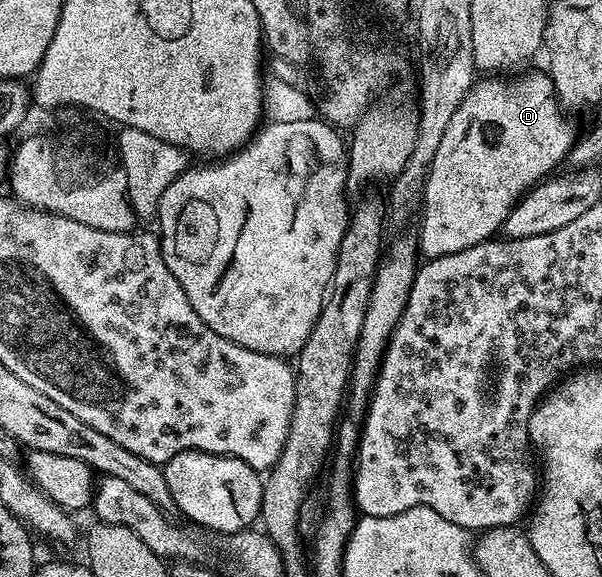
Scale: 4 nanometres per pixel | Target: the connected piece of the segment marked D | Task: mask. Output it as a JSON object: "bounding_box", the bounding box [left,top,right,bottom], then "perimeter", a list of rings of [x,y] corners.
{"bounding_box":[416,72,576,259],"perimeter":[[[546,72],[521,74],[514,76],[519,78],[512,79],[510,86],[494,82],[498,80],[475,81],[449,120],[427,174],[420,203],[422,231],[417,231],[416,237],[423,259],[464,252],[464,248],[493,239],[501,231],[508,212],[512,212],[518,199],[547,176],[553,175],[557,171],[554,169],[567,161],[567,154],[576,141],[576,133],[554,93],[554,82]]]}

